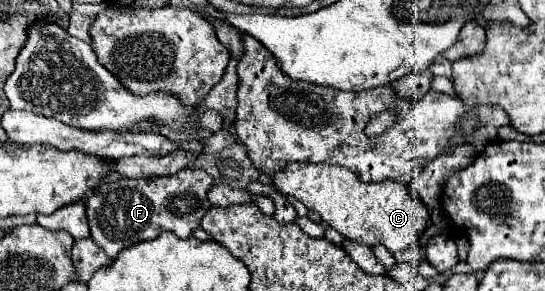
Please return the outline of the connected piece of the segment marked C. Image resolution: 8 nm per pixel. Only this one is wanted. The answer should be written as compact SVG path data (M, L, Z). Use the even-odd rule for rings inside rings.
M290 162L276 176L272 176L272 180L282 194L290 194L302 200L308 210L314 210L344 238L362 242L372 248L384 244L392 254L406 250L426 230L428 224L428 208L414 200L410 188L402 182L366 184L344 166L306 162Z

